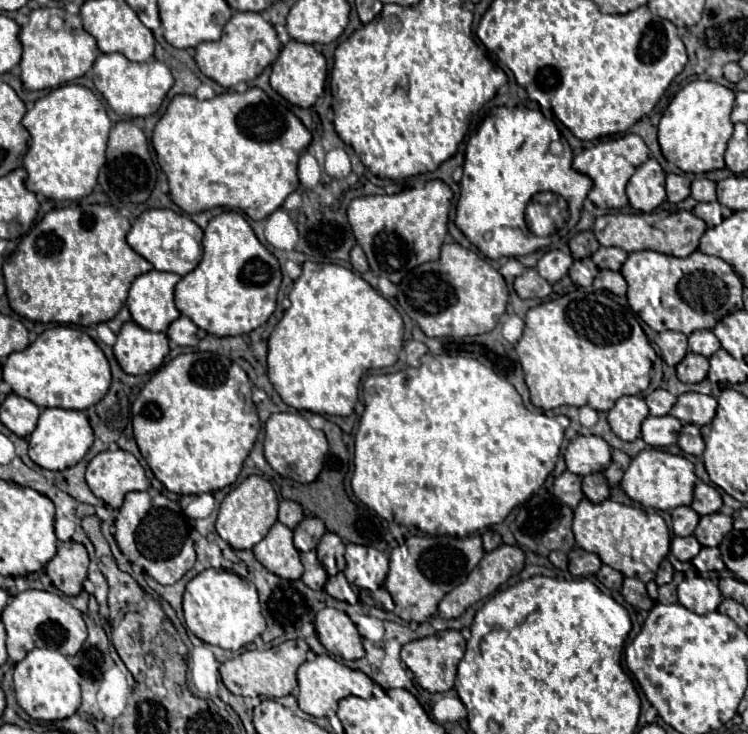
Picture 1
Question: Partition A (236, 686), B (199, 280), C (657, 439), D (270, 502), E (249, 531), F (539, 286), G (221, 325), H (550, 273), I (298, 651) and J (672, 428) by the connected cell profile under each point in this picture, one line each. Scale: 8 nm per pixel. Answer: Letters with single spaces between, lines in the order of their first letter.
A I
B G
C J
D E
F
H

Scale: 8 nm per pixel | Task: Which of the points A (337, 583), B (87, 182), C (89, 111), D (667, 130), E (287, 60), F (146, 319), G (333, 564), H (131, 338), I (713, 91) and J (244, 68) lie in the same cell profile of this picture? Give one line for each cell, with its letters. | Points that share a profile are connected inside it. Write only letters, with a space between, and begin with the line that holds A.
A
B C
D I
E
F
G
H
J

